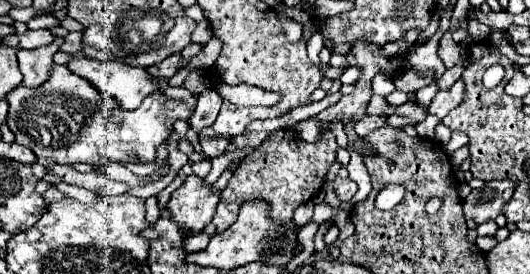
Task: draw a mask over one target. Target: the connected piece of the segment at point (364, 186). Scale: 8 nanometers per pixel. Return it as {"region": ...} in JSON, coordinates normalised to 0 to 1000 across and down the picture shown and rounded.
{"region":[[[657,540],[657,547],[660,547],[660,562],[664,562],[664,584],[660,584],[660,599],[653,606],[653,620],[660,628],[660,657],[668,657],[668,664],[675,672],[675,701],[672,701],[668,723],[660,730],[660,745],[668,752],[668,745],[683,737],[683,730],[698,708],[702,672],[698,672],[698,635],[694,635],[687,591],[683,591],[683,569],[679,569],[675,555],[664,555],[664,540]]]}

